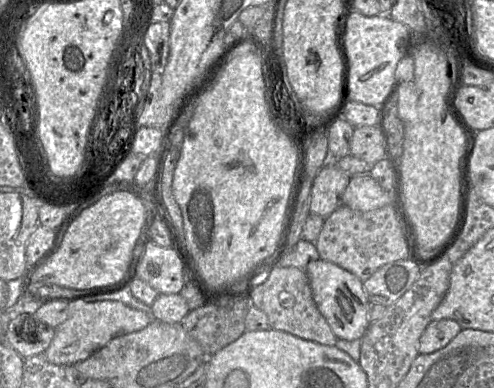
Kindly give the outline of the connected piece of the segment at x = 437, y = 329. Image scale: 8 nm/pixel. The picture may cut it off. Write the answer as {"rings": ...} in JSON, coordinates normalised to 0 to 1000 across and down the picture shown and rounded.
{"rings":[[[915,822],[872,827],[846,881],[848,912],[870,912],[899,897],[935,851]]]}

